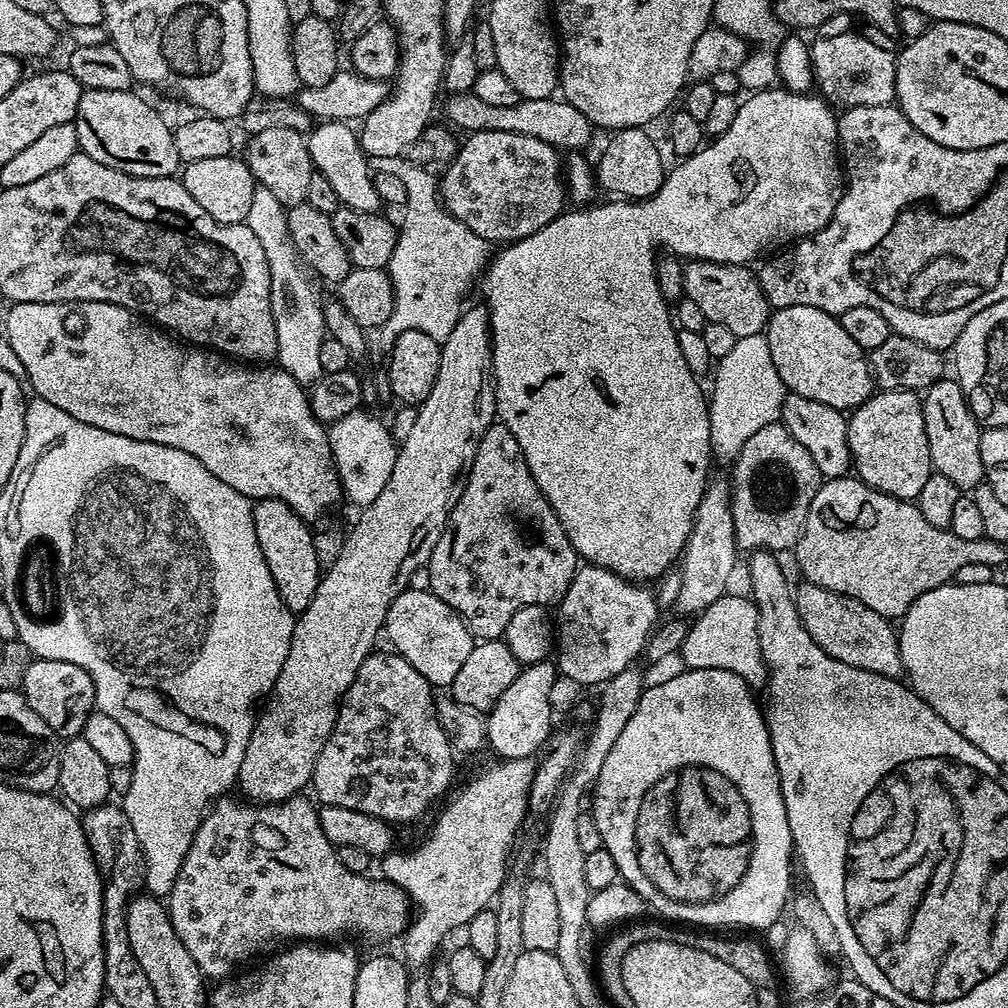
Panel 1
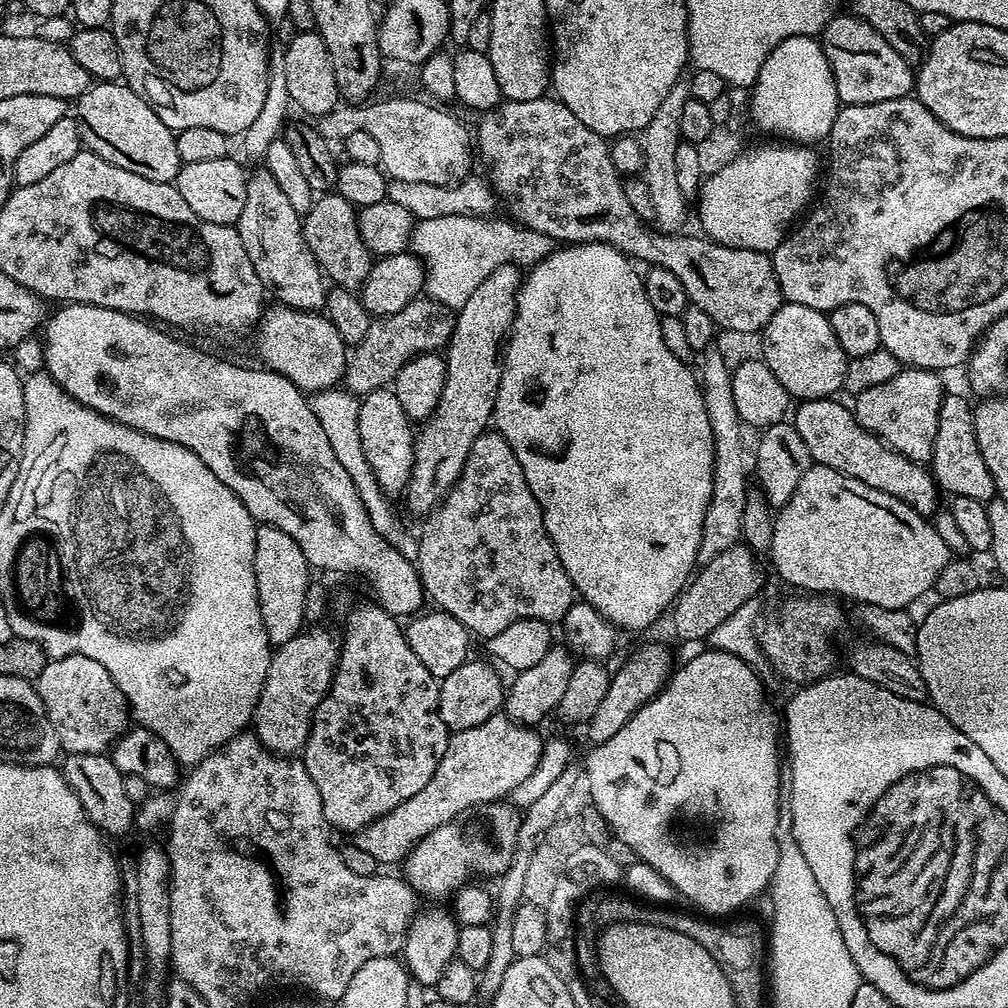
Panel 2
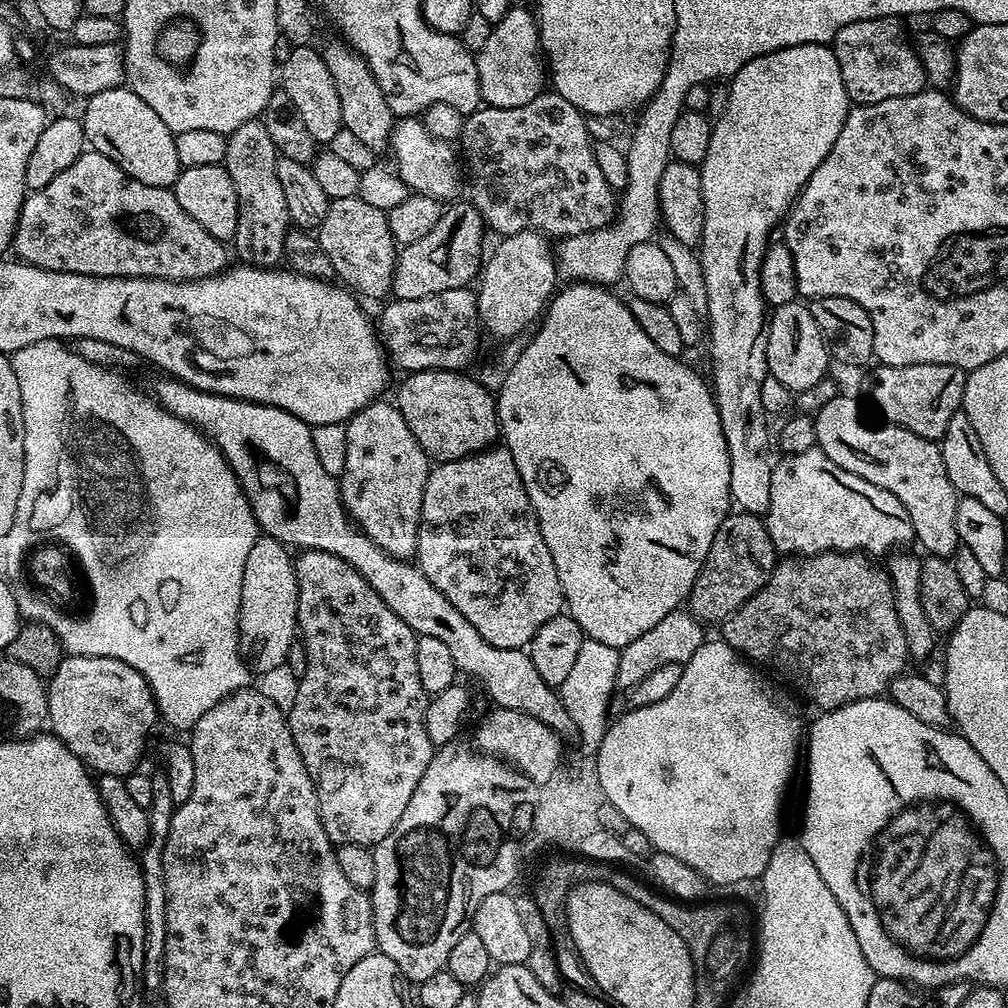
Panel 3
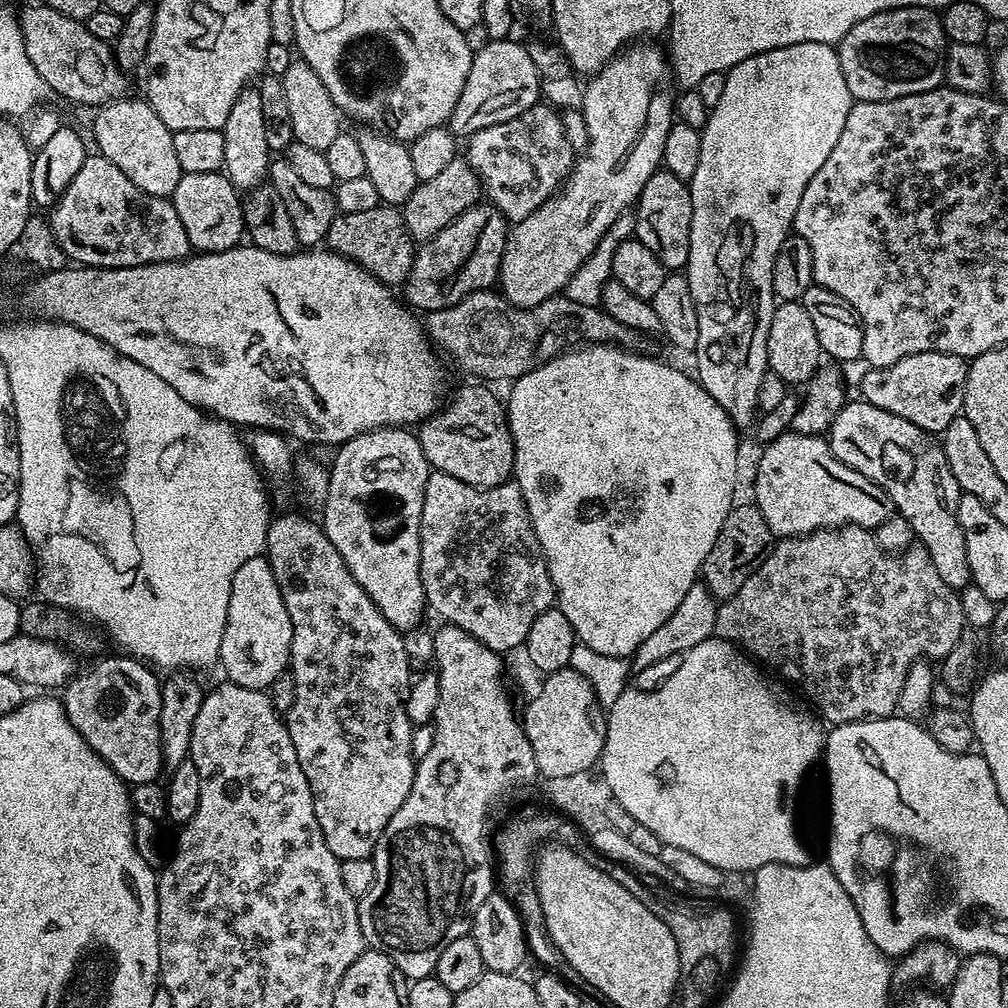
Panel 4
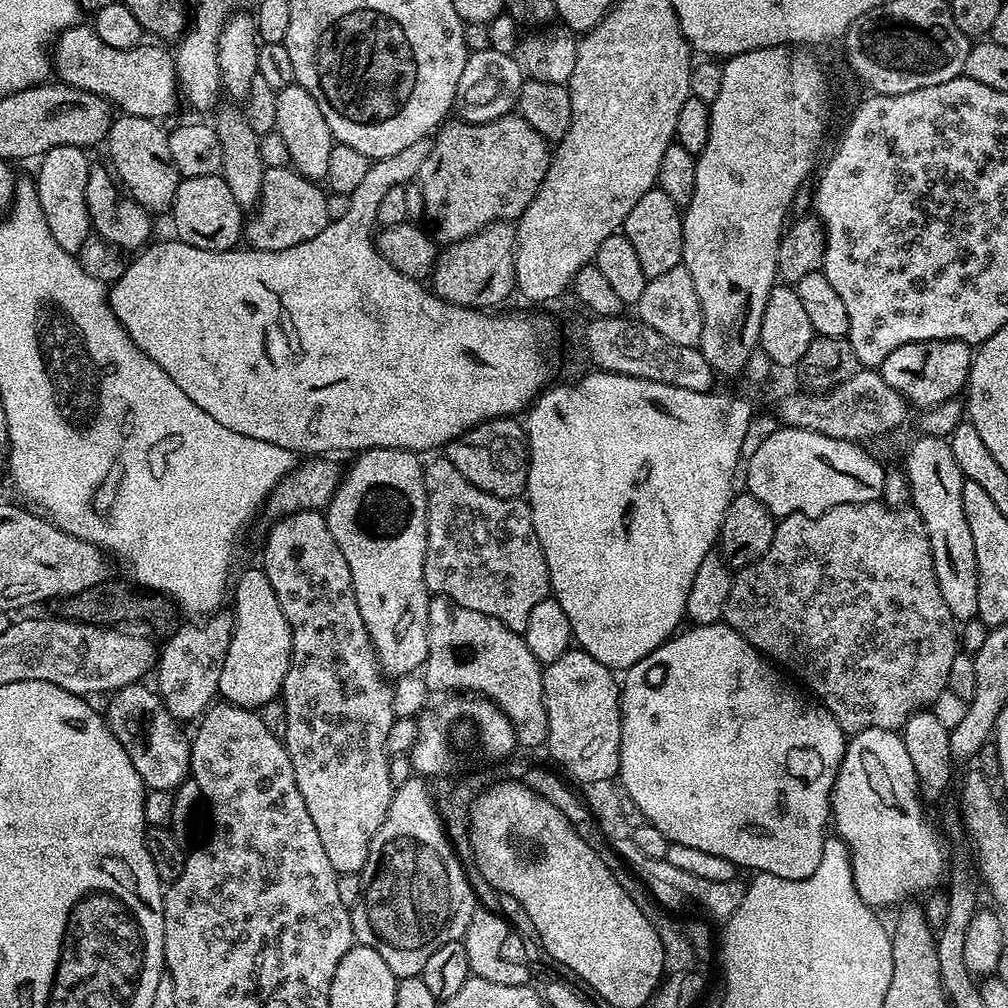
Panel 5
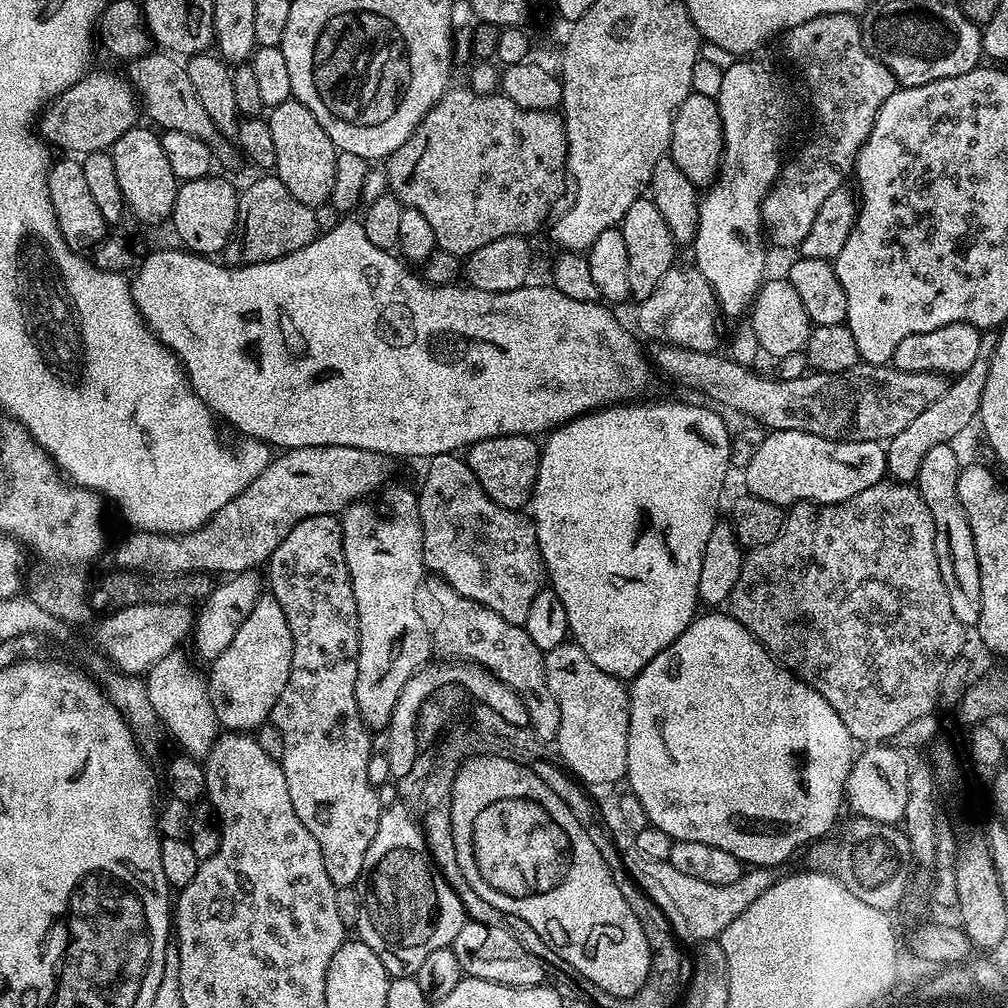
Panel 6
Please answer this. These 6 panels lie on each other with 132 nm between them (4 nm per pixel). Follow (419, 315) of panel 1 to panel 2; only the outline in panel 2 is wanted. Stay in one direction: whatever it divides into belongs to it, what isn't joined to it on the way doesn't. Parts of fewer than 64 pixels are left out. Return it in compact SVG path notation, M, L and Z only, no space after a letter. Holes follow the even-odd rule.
M450 216L430 218L419 221L412 230L411 251L420 257L424 266L424 292L427 299L434 300L449 310L458 310L466 306L470 294L498 270L498 266L516 264L522 261L522 244L524 244L524 228L515 223L482 216Z

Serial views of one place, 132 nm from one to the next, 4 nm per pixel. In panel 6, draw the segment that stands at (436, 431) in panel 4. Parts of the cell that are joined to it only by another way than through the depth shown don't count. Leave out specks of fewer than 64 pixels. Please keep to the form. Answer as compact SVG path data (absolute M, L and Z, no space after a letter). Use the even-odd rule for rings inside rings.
M530 436L486 438L467 449L466 459L482 490L503 508L524 510L529 507L538 478L541 445Z

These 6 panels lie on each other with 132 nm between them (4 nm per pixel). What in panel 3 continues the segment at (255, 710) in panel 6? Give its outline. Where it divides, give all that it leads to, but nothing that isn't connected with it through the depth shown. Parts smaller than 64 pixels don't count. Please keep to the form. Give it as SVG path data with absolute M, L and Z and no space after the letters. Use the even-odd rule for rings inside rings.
M261 536L254 542L246 557L246 570L242 570L242 602L240 603L240 655L244 657L253 673L261 674L289 659L288 651L292 648L292 639L298 636L296 611L298 610L298 582L296 565L289 549L273 536Z

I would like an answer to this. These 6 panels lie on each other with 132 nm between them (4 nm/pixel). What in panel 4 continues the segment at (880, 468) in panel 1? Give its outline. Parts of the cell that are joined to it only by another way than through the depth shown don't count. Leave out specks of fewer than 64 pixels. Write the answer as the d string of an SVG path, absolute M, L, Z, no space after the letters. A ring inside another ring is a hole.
M945 352L910 354L894 366L869 367L860 380L859 395L878 410L890 410L906 422L914 422L923 432L943 433L954 417L961 415L966 394L969 361L962 356Z

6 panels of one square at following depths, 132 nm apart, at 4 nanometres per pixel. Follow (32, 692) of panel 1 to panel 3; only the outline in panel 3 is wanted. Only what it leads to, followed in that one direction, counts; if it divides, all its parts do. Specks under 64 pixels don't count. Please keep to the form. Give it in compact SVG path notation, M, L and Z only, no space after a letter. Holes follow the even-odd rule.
M68 654L50 677L47 723L51 735L100 776L127 778L137 771L156 720L158 724L156 700L146 678L126 662L109 656Z

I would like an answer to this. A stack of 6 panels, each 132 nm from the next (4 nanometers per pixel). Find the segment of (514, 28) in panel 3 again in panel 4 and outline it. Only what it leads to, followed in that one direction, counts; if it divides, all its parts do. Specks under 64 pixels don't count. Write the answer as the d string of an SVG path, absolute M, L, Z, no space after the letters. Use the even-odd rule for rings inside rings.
M516 38L490 40L472 57L466 86L462 86L462 98L458 98L458 106L454 106L447 127L456 138L467 138L486 126L498 126L498 122L518 118L518 114L533 108L541 96L538 67L527 47L520 45Z

